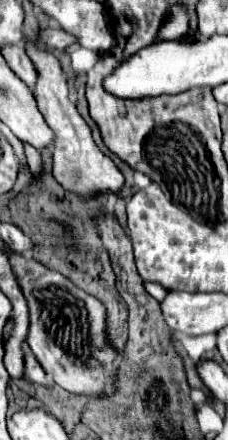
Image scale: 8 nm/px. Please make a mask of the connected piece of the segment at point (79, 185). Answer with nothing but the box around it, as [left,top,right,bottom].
[27,43,123,195]

